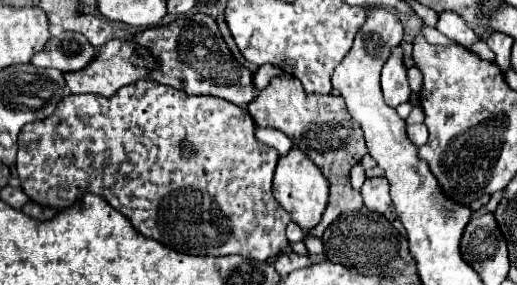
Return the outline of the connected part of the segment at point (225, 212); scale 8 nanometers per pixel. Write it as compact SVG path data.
M142 79L142 81L136 81L136 83L122 87L112 97L90 95L90 93L68 95L58 103L54 115L22 127L22 131L18 135L16 169L18 169L18 177L20 177L20 183L22 183L22 189L26 191L26 195L34 203L40 203L44 207L64 209L64 207L70 207L84 193L94 193L94 195L104 197L116 211L120 211L124 217L128 217L138 233L142 233L144 237L150 237L170 249L176 249L180 253L212 255L212 257L236 253L246 259L268 261L268 259L274 259L276 255L280 255L282 249L288 247L288 239L286 239L284 231L286 231L286 225L290 223L290 215L286 215L286 211L282 207L278 207L278 201L272 197L272 191L270 191L272 177L274 177L280 155L270 145L258 141L254 131L256 131L256 125L254 125L252 117L248 115L248 111L244 111L242 107L234 107L234 103L230 103L226 99L218 99L218 97L210 97L210 95L190 97L180 89L154 83L152 79Z

